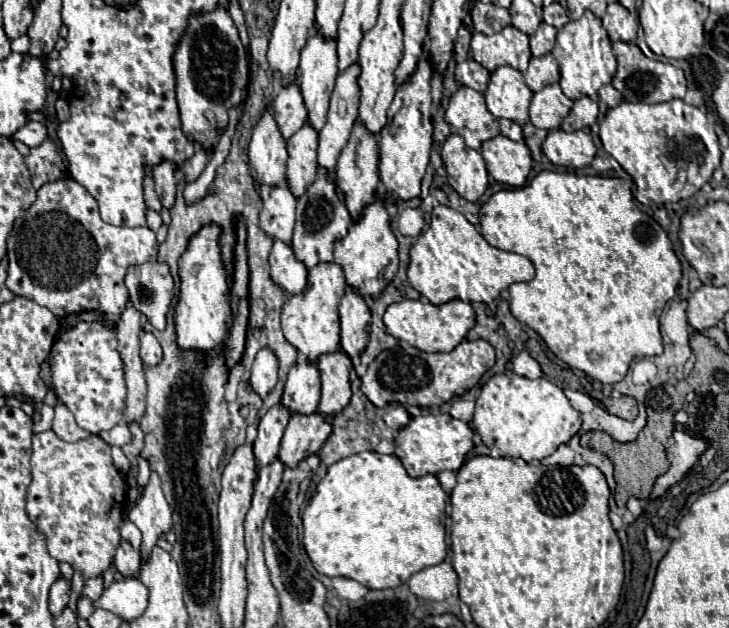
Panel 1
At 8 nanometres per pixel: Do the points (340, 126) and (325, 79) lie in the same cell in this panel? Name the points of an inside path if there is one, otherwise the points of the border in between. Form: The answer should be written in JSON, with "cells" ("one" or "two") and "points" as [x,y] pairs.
{"cells":"two","points":[[317,133],[327,123],[330,98],[334,91],[336,78],[340,72]]}

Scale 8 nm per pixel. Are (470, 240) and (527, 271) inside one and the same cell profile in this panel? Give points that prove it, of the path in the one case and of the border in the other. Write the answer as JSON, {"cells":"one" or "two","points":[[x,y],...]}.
{"cells":"one","points":[[485,261],[523,274]]}

